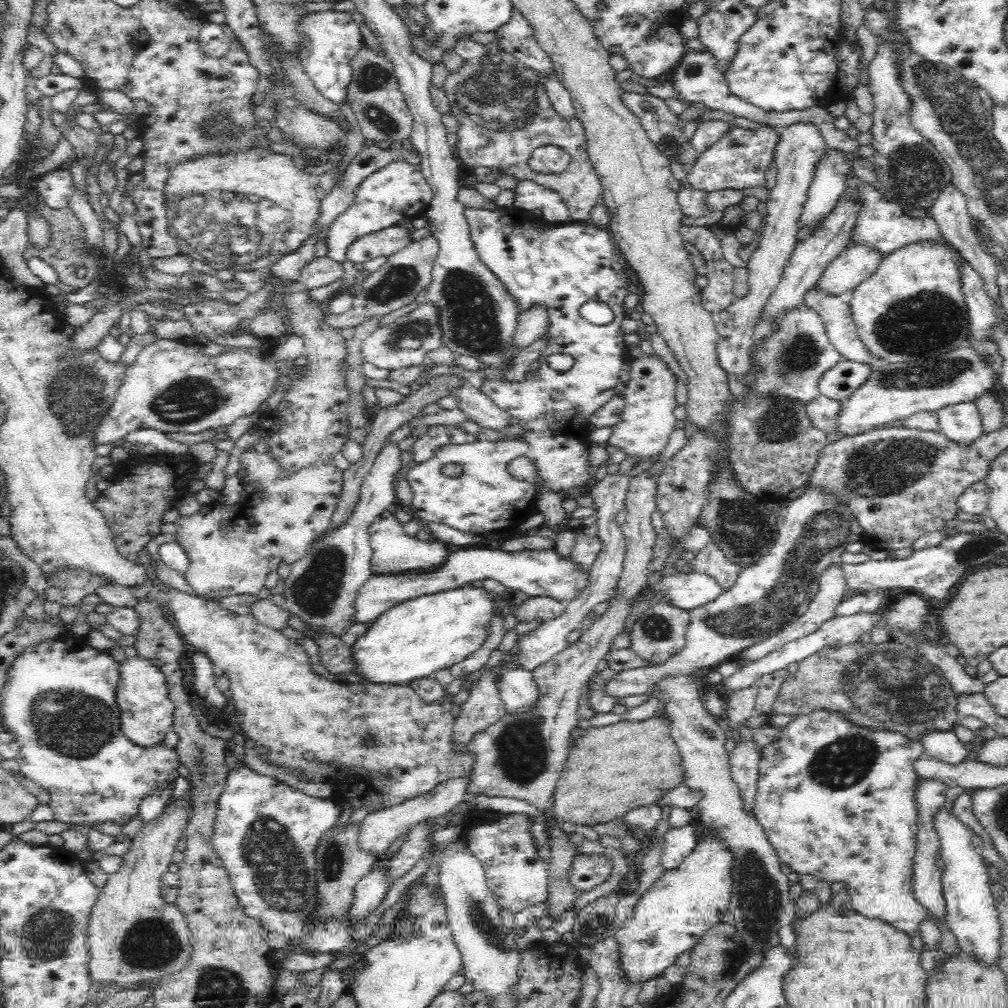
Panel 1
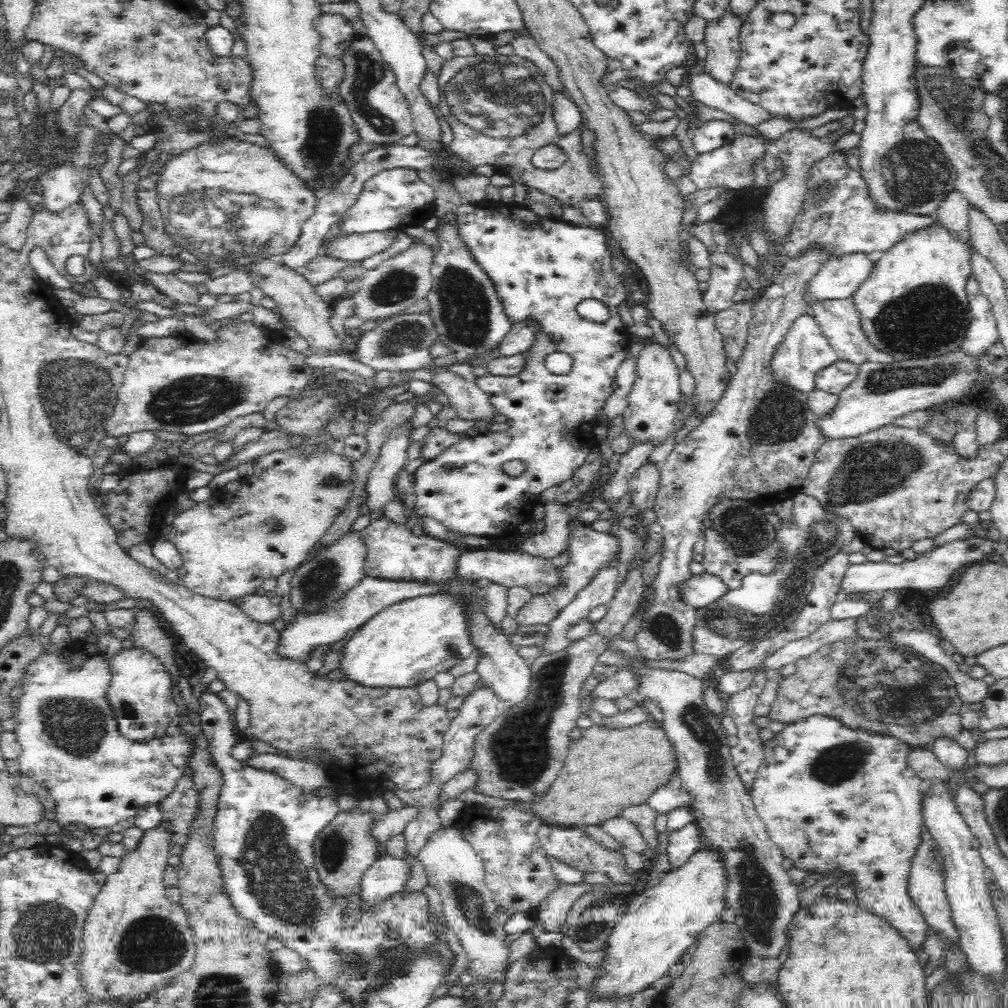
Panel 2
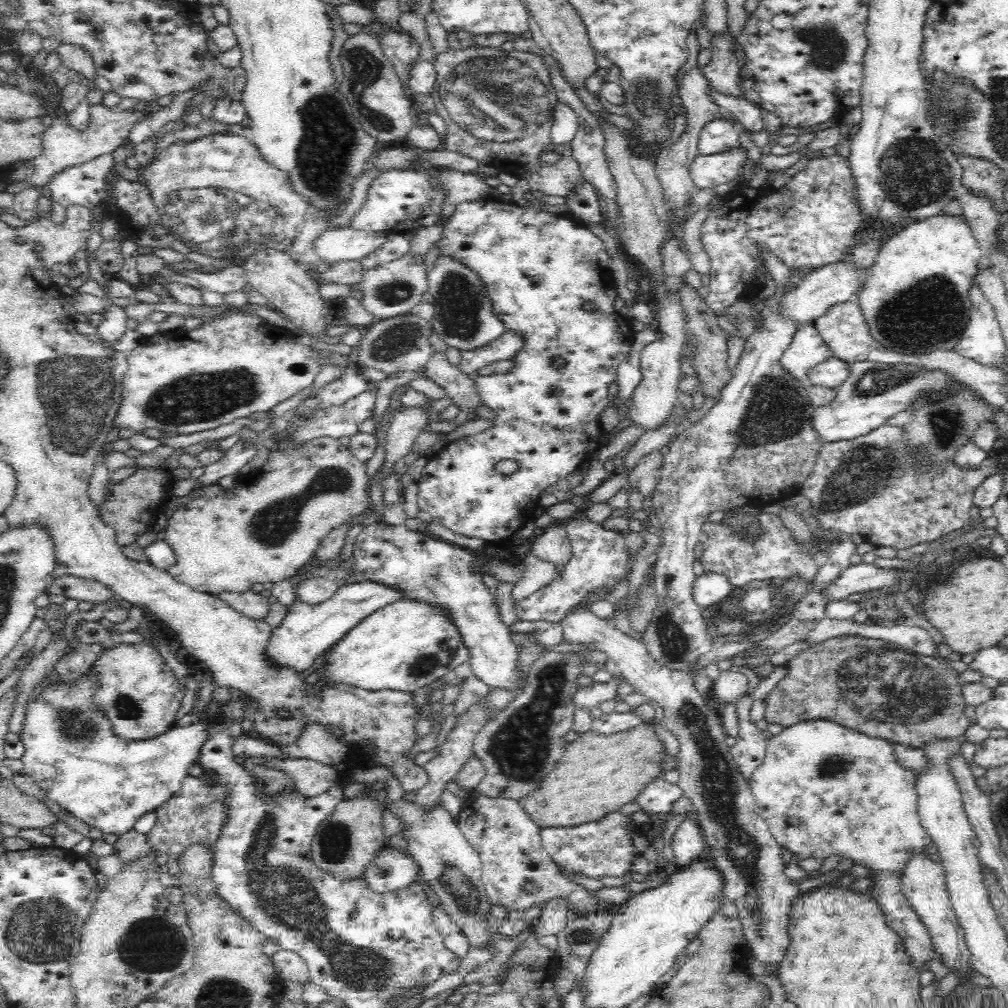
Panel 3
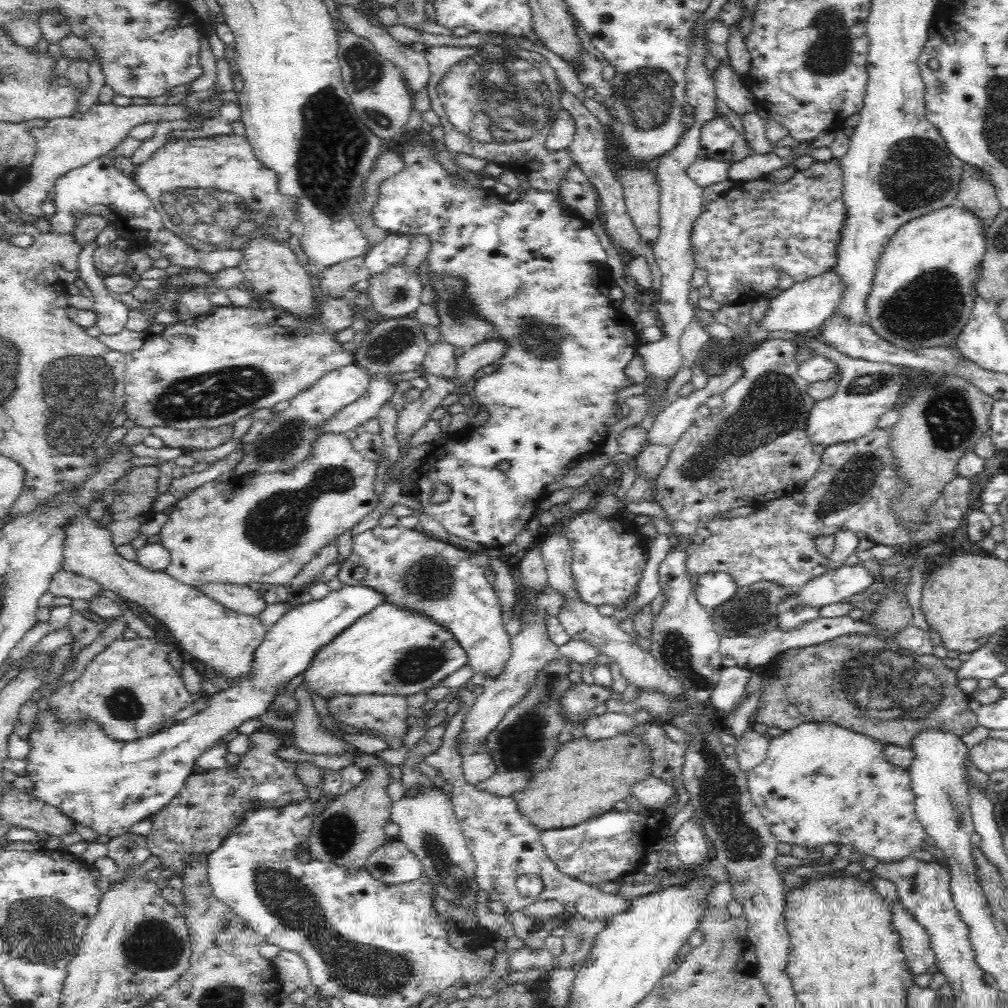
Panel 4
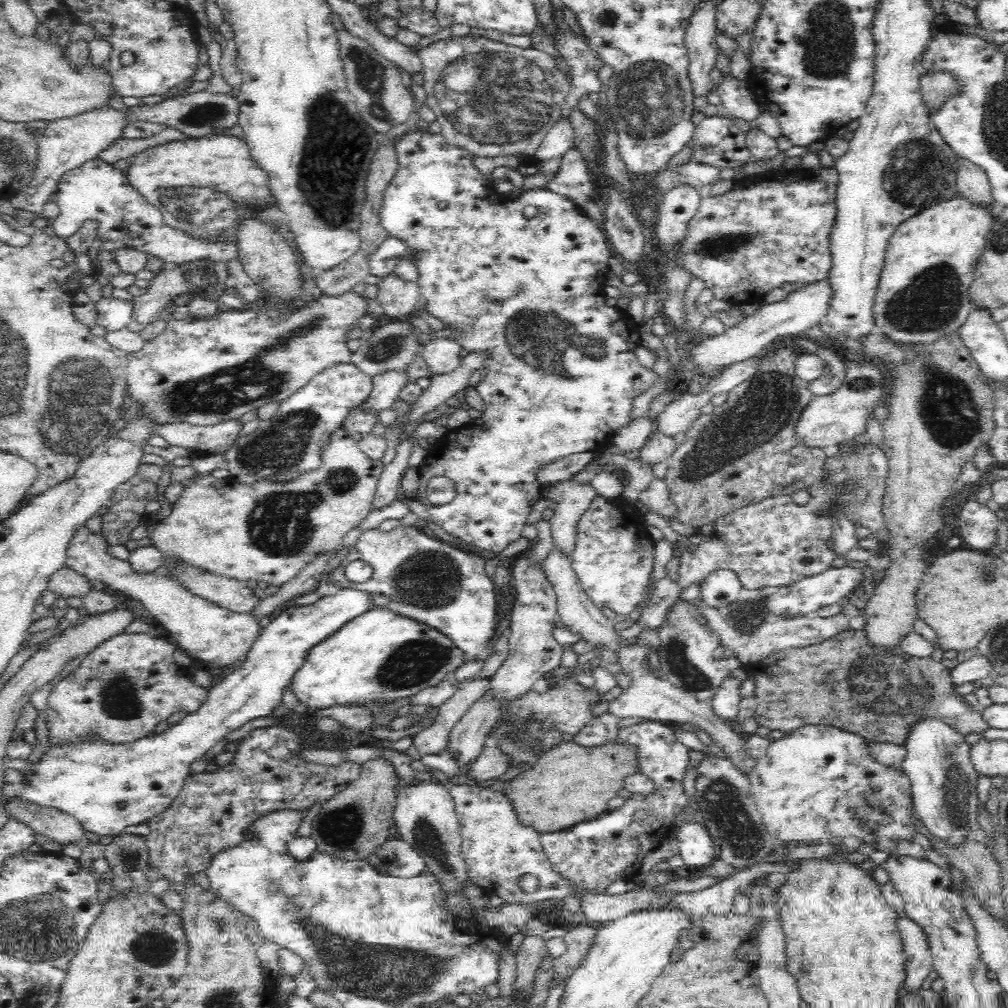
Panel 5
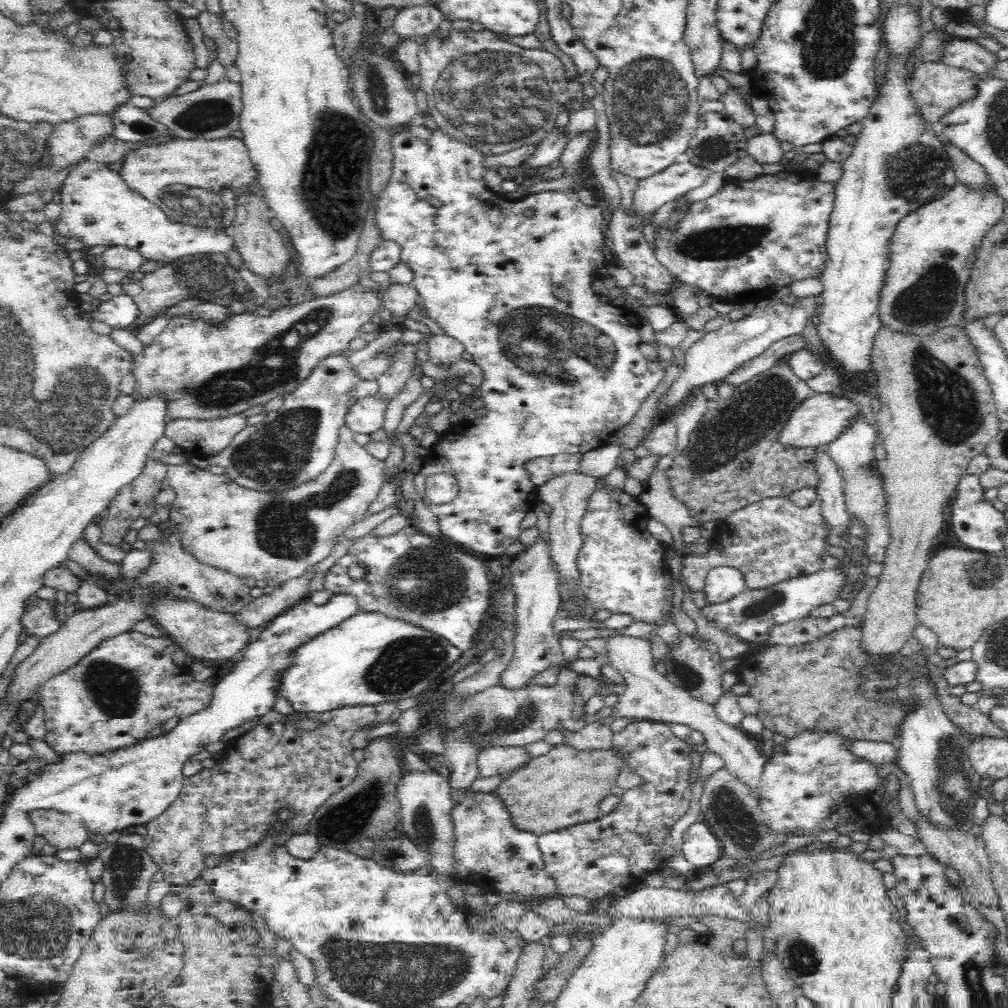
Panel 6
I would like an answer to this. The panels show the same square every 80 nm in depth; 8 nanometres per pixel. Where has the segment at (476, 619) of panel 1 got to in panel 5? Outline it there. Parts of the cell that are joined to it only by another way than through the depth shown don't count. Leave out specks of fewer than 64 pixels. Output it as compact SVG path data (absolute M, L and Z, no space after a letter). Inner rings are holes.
M374 608L352 618L340 630L309 649L302 666L289 679L288 688L296 696L299 707L314 711L364 702L392 703L397 698L414 696L423 688L436 686L448 673L454 673L466 662L464 653L438 631L408 618L398 617L386 609Z

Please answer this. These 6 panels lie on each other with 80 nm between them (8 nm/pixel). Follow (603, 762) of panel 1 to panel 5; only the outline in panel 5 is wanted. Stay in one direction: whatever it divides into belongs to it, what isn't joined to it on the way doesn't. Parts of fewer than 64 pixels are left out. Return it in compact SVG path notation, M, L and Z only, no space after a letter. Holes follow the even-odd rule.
M564 742L543 752L523 772L500 787L509 799L517 821L539 833L556 832L586 822L607 812L608 801L622 789L625 776L637 772L635 750L612 742L594 748L582 748L574 742Z

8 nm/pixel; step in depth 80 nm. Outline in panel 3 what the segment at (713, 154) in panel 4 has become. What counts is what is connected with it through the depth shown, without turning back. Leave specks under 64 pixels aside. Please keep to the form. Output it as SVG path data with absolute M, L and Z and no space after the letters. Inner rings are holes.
M712 120L704 126L699 137L701 156L722 155L741 148L740 132L728 120Z

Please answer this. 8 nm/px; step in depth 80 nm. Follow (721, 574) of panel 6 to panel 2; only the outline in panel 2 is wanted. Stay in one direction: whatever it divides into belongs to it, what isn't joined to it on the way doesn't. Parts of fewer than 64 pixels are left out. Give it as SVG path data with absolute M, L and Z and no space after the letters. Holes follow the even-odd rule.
M706 571L686 582L683 587L684 601L697 610L718 601L729 592L728 586L720 576L710 574Z

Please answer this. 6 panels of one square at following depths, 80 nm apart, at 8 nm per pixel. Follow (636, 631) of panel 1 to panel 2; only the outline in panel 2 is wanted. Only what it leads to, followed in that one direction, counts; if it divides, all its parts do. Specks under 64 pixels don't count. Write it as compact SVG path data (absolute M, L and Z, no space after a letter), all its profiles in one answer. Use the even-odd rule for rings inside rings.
M817 251L807 253L796 261L783 261L783 268L774 276L772 284L769 284L760 297L749 306L751 319L747 326L742 355L735 362L736 374L730 375L722 398L702 418L700 426L688 432L678 445L674 446L665 462L659 465L659 489L656 491L652 508L662 525L659 536L662 539L659 552L661 559L658 574L653 582L656 599L647 611L640 631L635 635L642 655L648 660L677 662L695 655L693 651L697 609L683 602L683 587L692 578L690 562L695 559L694 543L699 540L702 534L700 532L702 522L708 517L712 507L722 502L724 498L754 501L762 506L774 506L778 501L792 498L802 491L803 480L809 475L816 451L827 440L818 430L815 423L817 416L808 406L807 394L777 379L772 371L772 360L796 318L808 312L808 305L801 301L801 294L808 280L818 272L819 266L828 260L830 258Z

